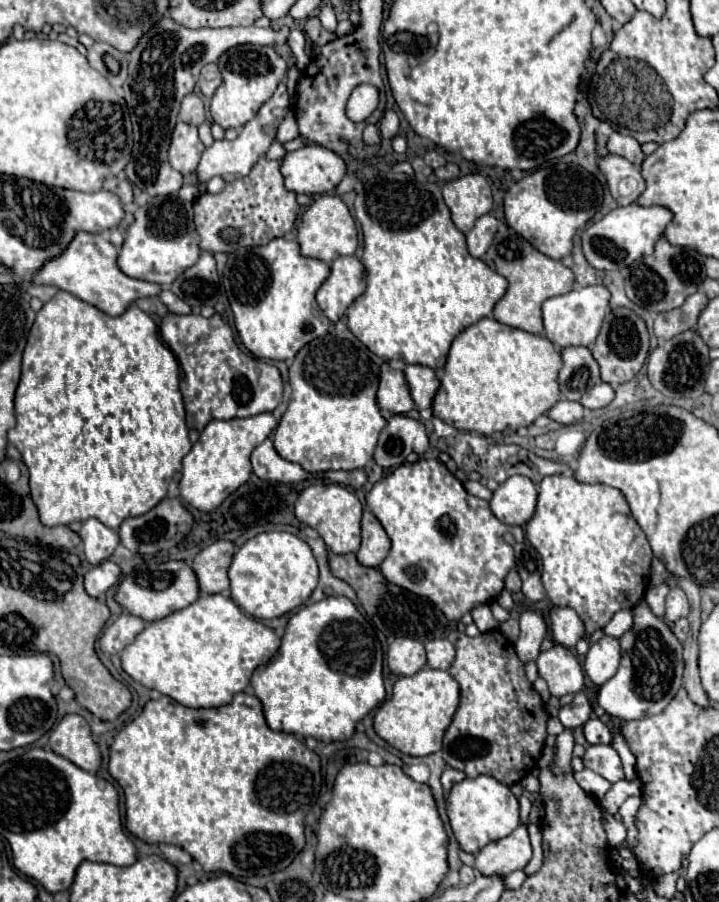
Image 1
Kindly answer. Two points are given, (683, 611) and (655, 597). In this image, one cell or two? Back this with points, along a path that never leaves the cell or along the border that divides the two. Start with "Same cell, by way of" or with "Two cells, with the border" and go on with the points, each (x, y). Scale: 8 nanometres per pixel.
Two cells, with the border (664, 618), (666, 613), (666, 598), (669, 594), (669, 591), (672, 589), (673, 584)

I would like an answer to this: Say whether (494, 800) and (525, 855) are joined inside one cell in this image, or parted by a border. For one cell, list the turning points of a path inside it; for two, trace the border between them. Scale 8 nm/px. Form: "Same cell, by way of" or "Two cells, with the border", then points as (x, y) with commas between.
Two cells, with the border (473, 857), (489, 843), (508, 837), (521, 823)

